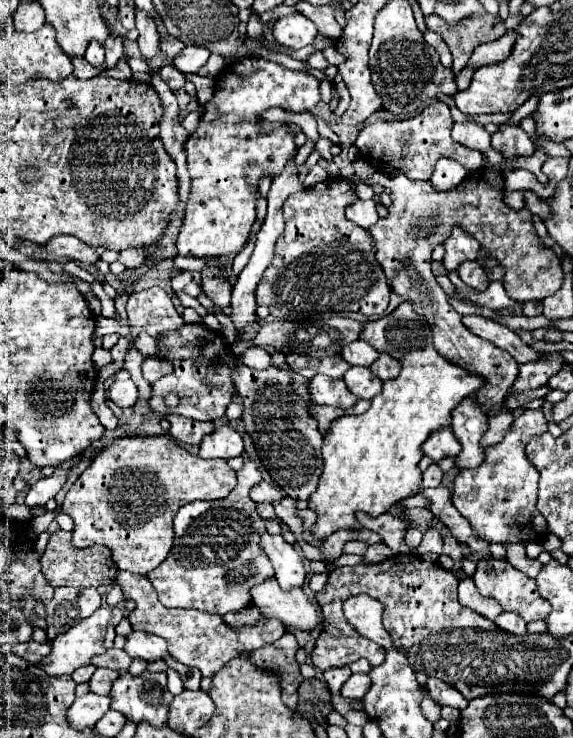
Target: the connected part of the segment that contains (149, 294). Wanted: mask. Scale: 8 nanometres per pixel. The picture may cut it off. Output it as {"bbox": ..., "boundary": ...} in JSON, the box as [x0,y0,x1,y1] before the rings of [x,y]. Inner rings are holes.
{"bbox":[127,287,183,335],"boundary":[[[149,287],[139,293],[131,293],[127,301],[127,319],[133,327],[133,335],[145,329],[149,335],[157,335],[183,323],[183,317],[175,311],[171,297],[161,287]]]}

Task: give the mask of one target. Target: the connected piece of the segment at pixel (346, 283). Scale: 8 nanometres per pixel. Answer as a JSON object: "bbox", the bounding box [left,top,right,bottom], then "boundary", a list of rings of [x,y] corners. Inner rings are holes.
{"bbox":[255,177,391,319],"boundary":[[[331,177],[313,187],[305,187],[287,197],[283,203],[285,231],[277,239],[273,263],[267,267],[255,291],[257,305],[265,305],[277,319],[325,319],[329,313],[359,311],[363,315],[383,315],[389,305],[391,287],[381,263],[375,259],[375,241],[371,233],[345,217],[347,205],[355,203],[357,195],[351,181]]]}

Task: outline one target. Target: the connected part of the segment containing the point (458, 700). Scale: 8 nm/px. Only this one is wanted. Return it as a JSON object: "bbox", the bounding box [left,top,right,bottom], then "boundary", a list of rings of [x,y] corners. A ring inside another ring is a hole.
{"bbox":[427,677,469,709],"boundary":[[[435,677],[427,679],[427,689],[429,689],[431,699],[435,699],[439,705],[449,705],[449,707],[455,707],[455,709],[465,709],[467,703],[469,703],[455,687],[451,687],[445,681],[435,679]]]}

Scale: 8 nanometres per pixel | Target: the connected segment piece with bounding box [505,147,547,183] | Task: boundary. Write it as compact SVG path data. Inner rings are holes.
M537 147L537 153L533 153L531 157L519 157L519 159L513 159L513 161L505 163L505 165L507 165L507 169L527 169L527 171L531 171L537 177L538 181L547 183L547 177L543 175L541 170L543 161L545 161L545 155Z

